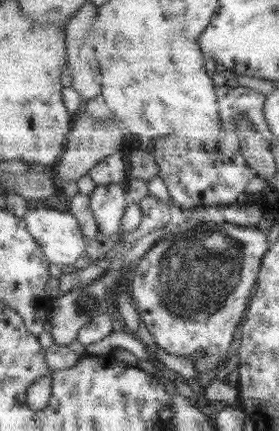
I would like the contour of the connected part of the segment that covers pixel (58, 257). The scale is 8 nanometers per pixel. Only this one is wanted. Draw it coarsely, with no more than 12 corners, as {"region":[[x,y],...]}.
{"region":[[43,204],[24,220],[51,264],[72,266],[87,236],[69,211]]}

